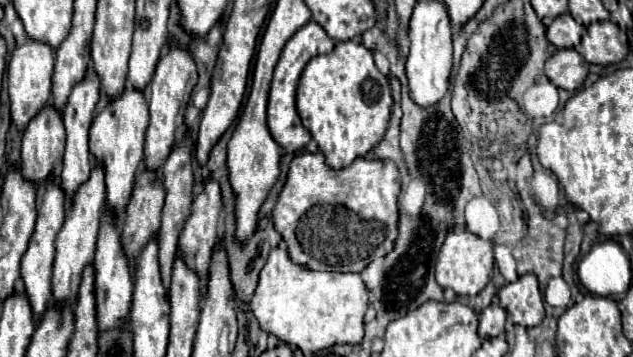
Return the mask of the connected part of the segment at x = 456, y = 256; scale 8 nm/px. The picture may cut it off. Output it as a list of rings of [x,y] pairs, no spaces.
[[[467,229],[451,231],[437,255],[437,283],[443,289],[453,289],[457,295],[477,295],[493,273],[493,243],[477,237]]]

